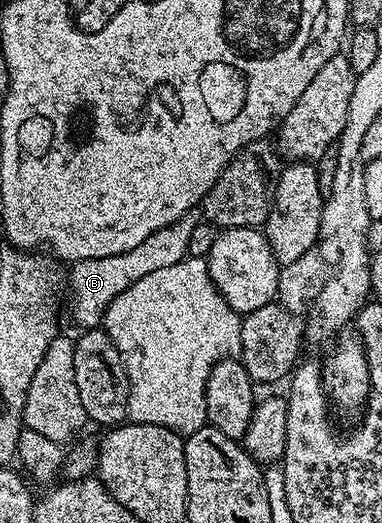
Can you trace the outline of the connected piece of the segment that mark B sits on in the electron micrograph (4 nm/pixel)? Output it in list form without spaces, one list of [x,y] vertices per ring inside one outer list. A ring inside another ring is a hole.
[[[194,209],[185,214],[179,221],[159,229],[159,233],[151,233],[147,241],[135,245],[135,249],[127,249],[127,253],[119,253],[115,257],[99,257],[72,264],[67,271],[67,291],[69,287],[69,307],[73,310],[73,319],[81,329],[97,329],[102,326],[107,305],[123,293],[123,289],[131,289],[139,277],[147,277],[147,273],[155,273],[159,269],[168,269],[179,261],[186,259],[191,245],[191,233],[195,225],[202,222],[200,210]]]

